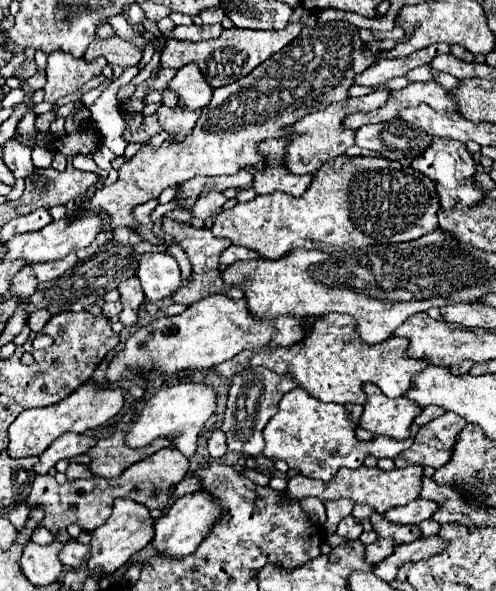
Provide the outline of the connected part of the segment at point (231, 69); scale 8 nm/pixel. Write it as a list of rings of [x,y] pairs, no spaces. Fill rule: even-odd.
[[[288,24],[284,30],[238,30],[230,28],[224,30],[220,38],[202,40],[202,42],[182,42],[182,40],[168,40],[162,50],[162,68],[182,68],[188,62],[196,62],[204,78],[212,88],[220,88],[242,76],[248,76],[258,64],[268,60],[272,54],[282,50],[290,44],[302,30],[302,24]]]

